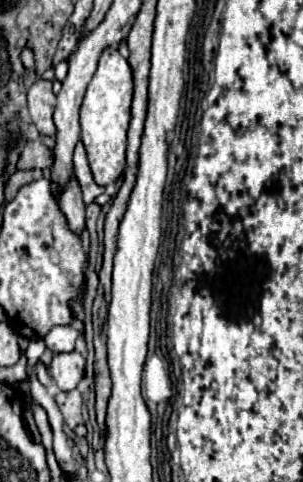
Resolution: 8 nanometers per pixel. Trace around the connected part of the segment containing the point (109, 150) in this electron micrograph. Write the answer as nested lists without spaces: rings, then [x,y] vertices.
[[[105,48],[81,104],[81,140],[87,150],[93,178],[99,186],[117,182],[117,178],[123,174],[127,128],[131,122],[131,98],[133,80],[127,60],[115,48]]]

